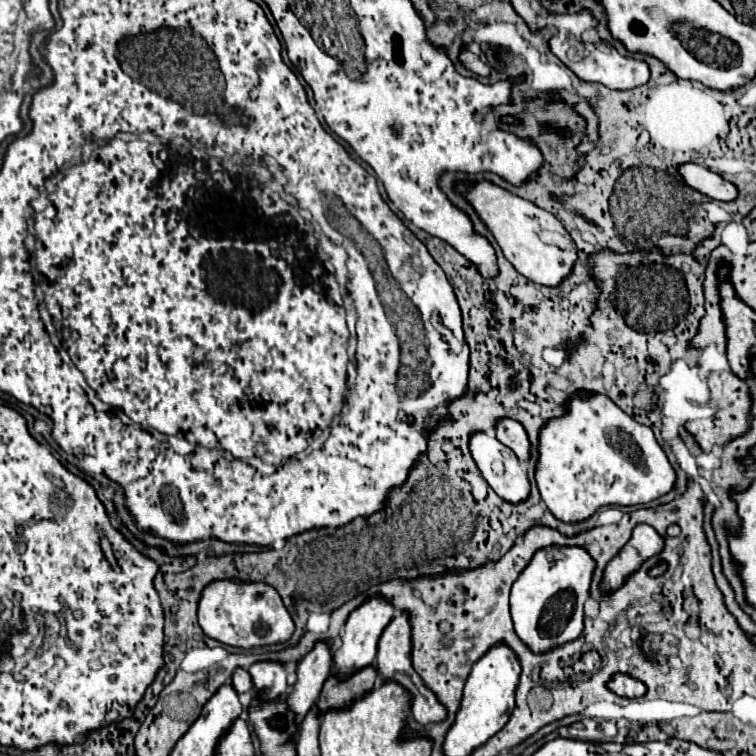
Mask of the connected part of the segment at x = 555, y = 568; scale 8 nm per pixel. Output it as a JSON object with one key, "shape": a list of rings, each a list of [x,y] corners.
{"shape":[[[547,546],[533,554],[511,588],[511,618],[517,636],[533,652],[575,640],[583,630],[583,606],[589,598],[595,560],[583,546]]]}

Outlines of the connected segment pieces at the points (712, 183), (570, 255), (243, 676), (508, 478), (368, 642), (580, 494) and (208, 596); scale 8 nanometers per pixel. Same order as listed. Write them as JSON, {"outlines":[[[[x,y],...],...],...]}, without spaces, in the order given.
{"outlines":[[[[685,162],[677,168],[677,172],[689,188],[693,188],[693,190],[709,196],[709,198],[733,200],[737,196],[737,188],[731,182],[723,180],[719,174],[711,172],[709,168],[701,166],[701,164]]],[[[459,180],[453,184],[453,188],[473,206],[477,216],[483,220],[483,224],[489,228],[495,242],[503,250],[505,258],[519,274],[543,286],[557,286],[569,274],[575,262],[575,244],[553,214],[529,200],[511,194],[501,186],[495,186],[489,180]]],[[[239,668],[239,670],[233,674],[231,684],[233,684],[233,688],[235,688],[239,694],[253,690],[253,680],[251,680],[251,676],[249,676],[249,672],[247,672],[245,668]]],[[[473,432],[469,436],[471,456],[487,484],[509,502],[521,502],[529,496],[527,468],[513,456],[513,450],[501,444],[493,434]]],[[[369,596],[361,606],[357,606],[349,614],[349,618],[345,622],[345,628],[341,632],[341,638],[335,646],[335,652],[333,652],[335,670],[333,672],[341,672],[341,676],[345,676],[345,672],[353,672],[353,668],[361,668],[361,664],[373,664],[375,654],[377,654],[379,636],[381,636],[383,628],[389,624],[389,620],[393,616],[395,616],[395,608],[383,596]]],[[[575,390],[565,400],[565,412],[543,424],[539,432],[539,458],[535,464],[535,482],[545,506],[565,522],[577,522],[589,518],[601,506],[631,506],[647,504],[673,488],[675,472],[665,452],[657,444],[653,430],[637,424],[615,402],[603,394]]],[[[243,580],[209,582],[201,592],[197,618],[199,626],[209,638],[239,648],[279,644],[289,640],[289,636],[295,630],[295,624],[281,602],[281,596],[273,586],[265,582],[243,582]]]]}

